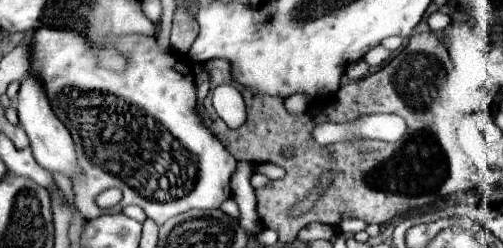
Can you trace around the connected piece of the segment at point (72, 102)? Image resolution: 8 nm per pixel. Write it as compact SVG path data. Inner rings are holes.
M38 28L28 42L28 76L34 76L42 82L52 110L70 130L76 144L78 164L84 172L74 186L80 214L90 220L102 214L116 214L124 206L136 204L146 212L148 218L162 226L172 216L192 208L220 208L220 204L230 198L230 176L236 170L236 160L196 114L196 86L192 66L188 60L184 60L186 56L174 50L160 52L156 40L144 36L126 36L112 42L130 56L130 64L124 74L114 74L100 68L92 48L86 44L86 38L78 32ZM106 188L120 188L124 192L122 202L110 210L102 210L94 202L96 196Z

